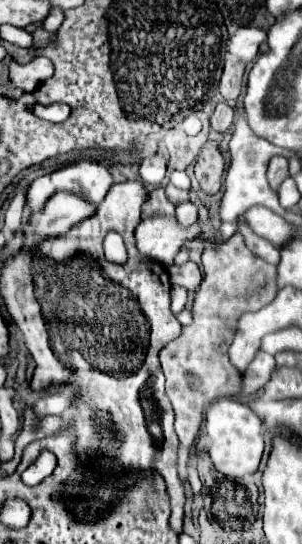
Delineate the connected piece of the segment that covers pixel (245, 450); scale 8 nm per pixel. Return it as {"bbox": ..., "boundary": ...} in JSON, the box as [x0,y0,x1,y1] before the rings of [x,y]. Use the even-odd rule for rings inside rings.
{"bbox":[205,397,263,477],"boundary":[[[227,397],[213,401],[205,413],[205,429],[211,437],[209,455],[217,471],[227,477],[243,477],[257,471],[263,455],[263,423],[247,405]]]}

